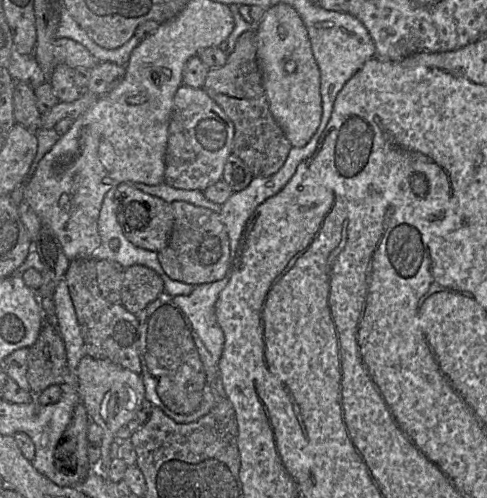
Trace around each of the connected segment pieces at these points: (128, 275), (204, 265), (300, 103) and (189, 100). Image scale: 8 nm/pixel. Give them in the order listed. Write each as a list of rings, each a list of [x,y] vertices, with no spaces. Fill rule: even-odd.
[[[133,265],[124,270],[121,286],[121,304],[137,314],[164,292],[161,277],[143,265]]]
[[[188,202],[171,203],[174,225],[167,245],[157,252],[165,274],[172,280],[193,286],[224,278],[229,268],[229,238],[218,213]]]
[[[278,3],[266,9],[256,26],[256,48],[269,110],[291,146],[303,147],[321,120],[320,71],[306,27],[293,7]]]
[[[181,85],[174,95],[168,126],[164,182],[177,189],[203,191],[222,180],[233,136],[233,123],[203,88]]]

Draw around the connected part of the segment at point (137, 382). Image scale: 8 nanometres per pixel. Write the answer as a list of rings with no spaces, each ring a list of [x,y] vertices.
[[[85,355],[76,369],[76,385],[78,385],[80,401],[85,406],[90,420],[103,429],[98,471],[107,479],[107,472],[112,462],[111,444],[115,440],[116,432],[134,418],[143,401],[146,400],[144,384],[141,375],[110,361]]]

